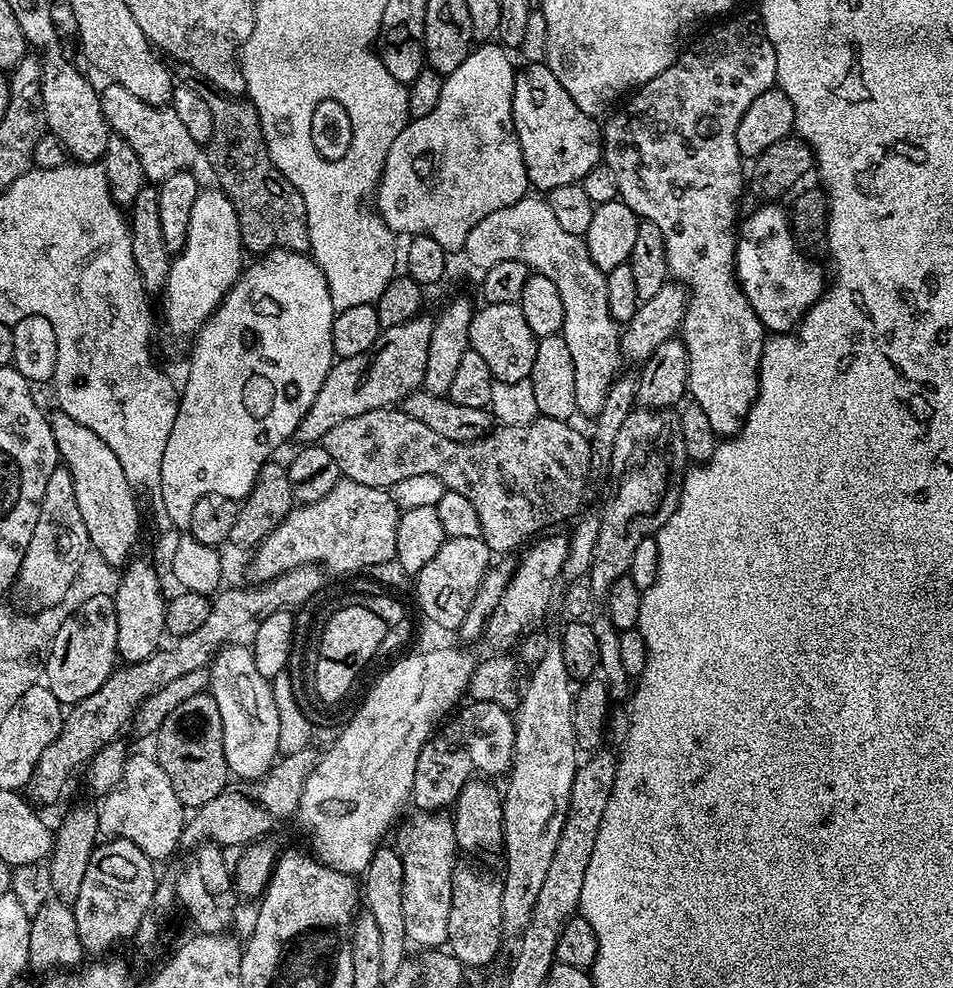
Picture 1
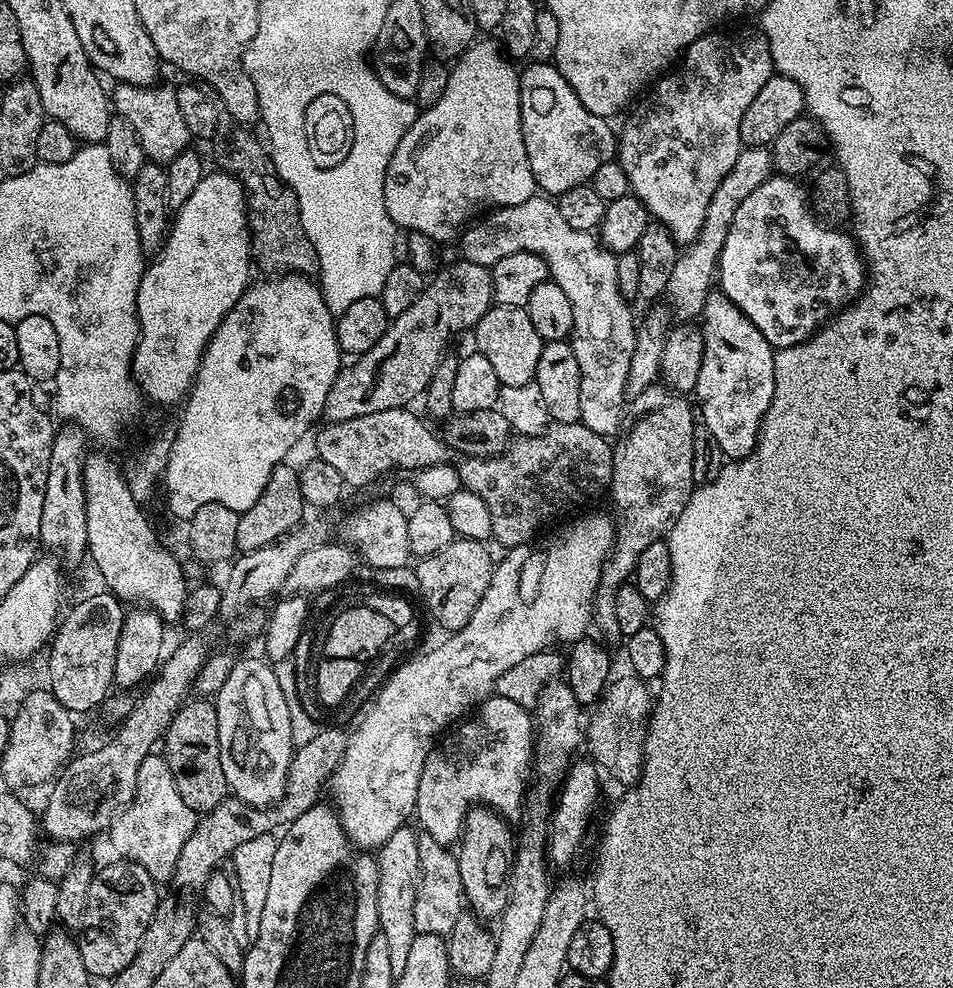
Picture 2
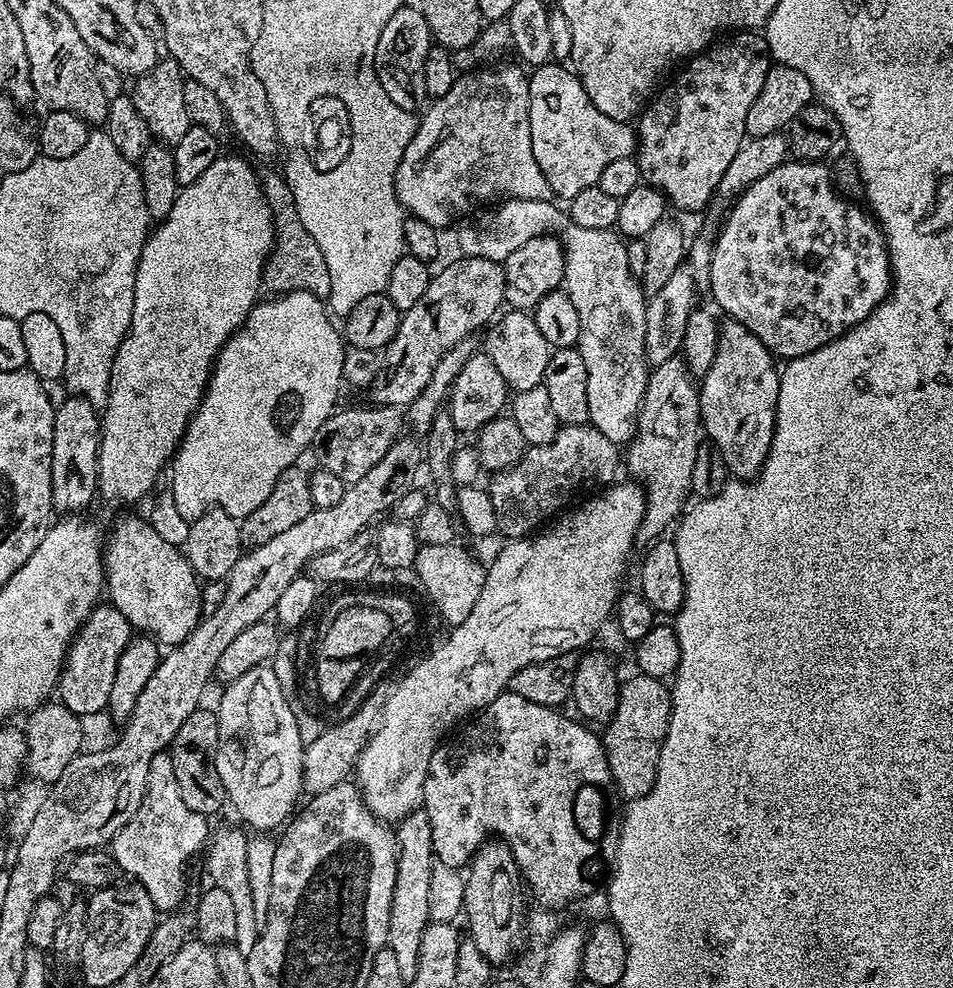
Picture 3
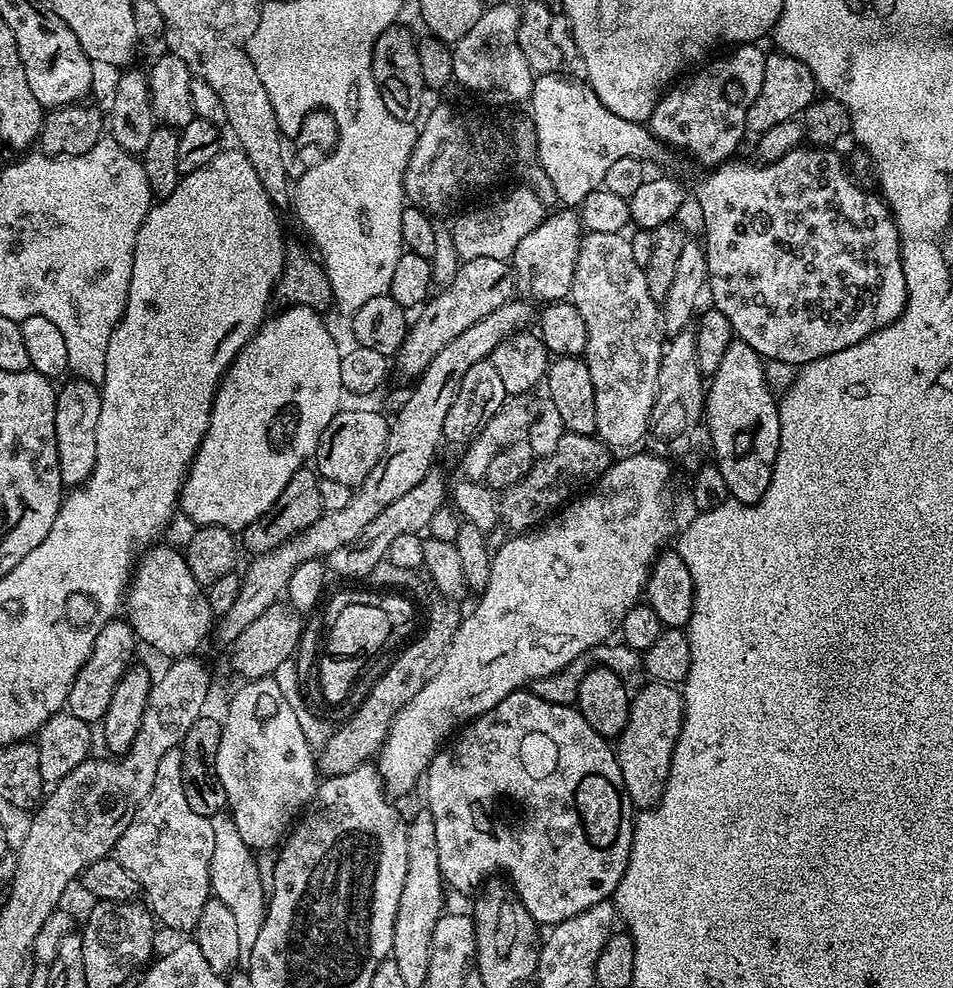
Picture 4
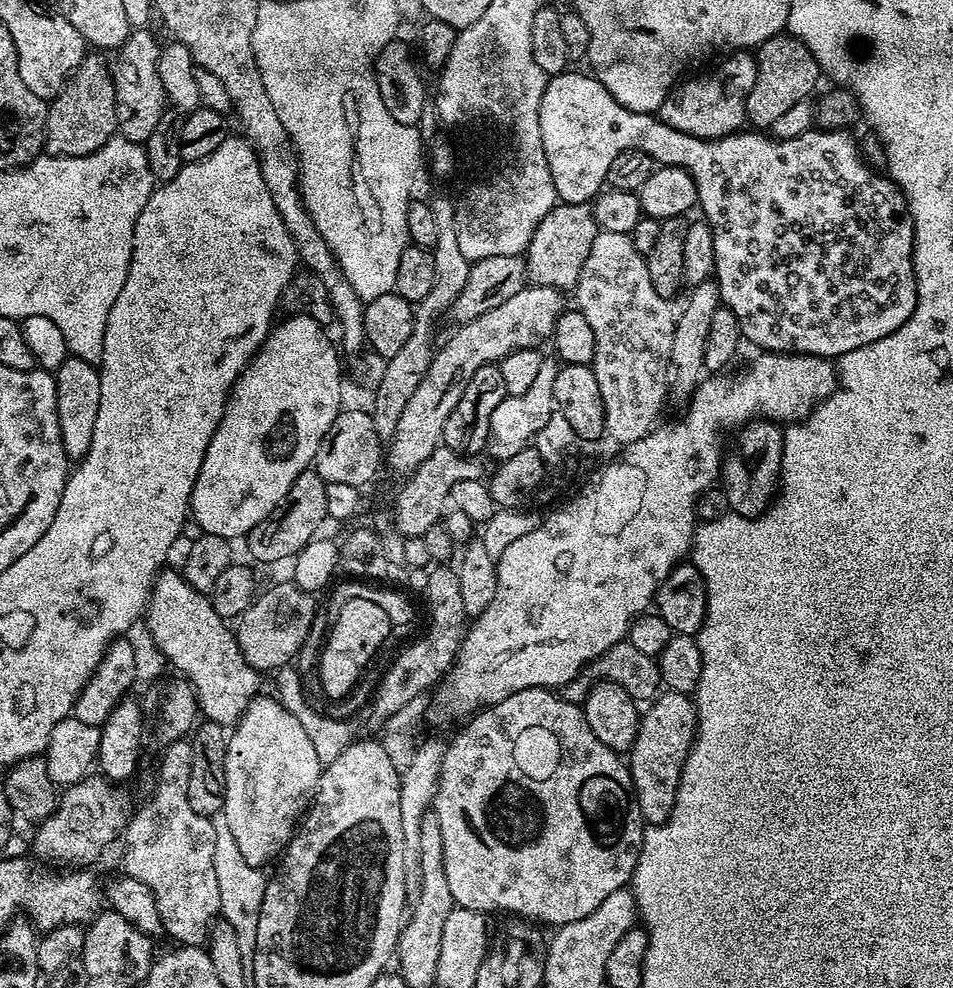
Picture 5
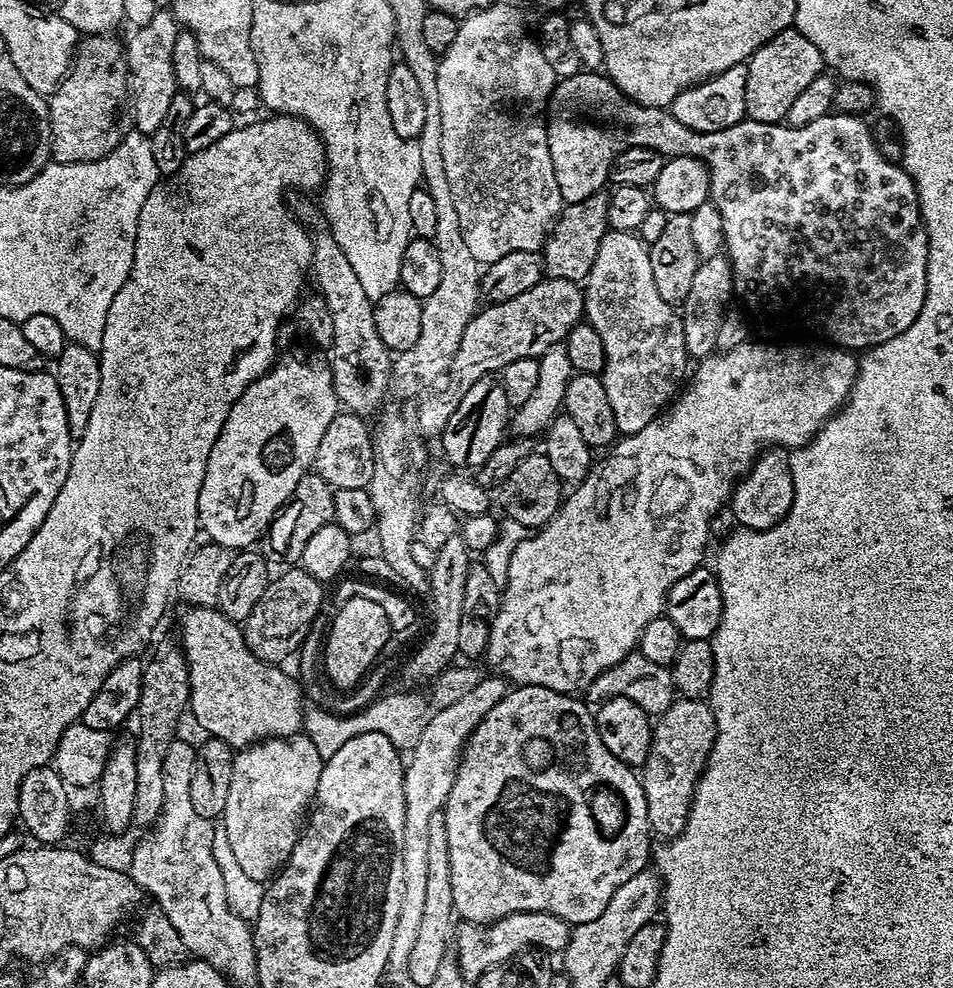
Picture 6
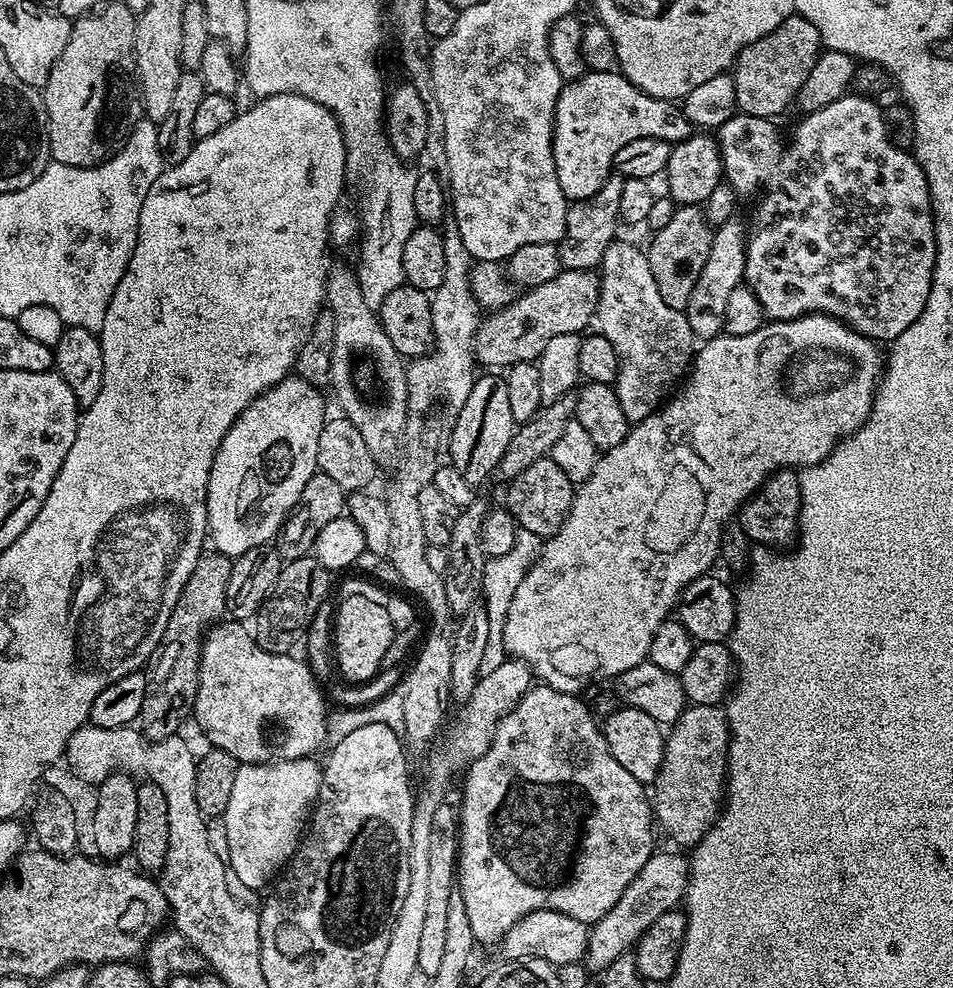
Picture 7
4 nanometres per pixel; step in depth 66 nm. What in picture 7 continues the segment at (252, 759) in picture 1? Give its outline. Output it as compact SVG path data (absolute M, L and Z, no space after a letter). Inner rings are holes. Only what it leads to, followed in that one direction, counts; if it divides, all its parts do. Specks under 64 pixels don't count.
M312 758L273 760L266 764L240 764L237 767L230 802L226 802L222 821L229 839L227 867L238 875L245 886L255 890L264 887L267 889L281 875L288 861L296 855L302 833L306 828L306 821L310 816L309 809L315 805L316 797L320 794L322 768L319 763L315 764L316 762Z

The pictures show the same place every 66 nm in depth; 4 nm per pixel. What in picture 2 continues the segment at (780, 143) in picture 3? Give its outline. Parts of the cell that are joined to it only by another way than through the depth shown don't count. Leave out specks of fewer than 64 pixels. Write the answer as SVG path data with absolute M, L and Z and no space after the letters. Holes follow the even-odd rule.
M743 147L730 173L719 183L713 198L706 210L702 230L696 235L691 244L687 245L678 255L674 264L673 273L667 282L665 295L676 299L675 317L682 322L697 319L704 310L705 300L712 290L716 269L720 258L722 246L725 245L726 234L729 233L730 224L734 220L734 213L747 195L768 180L773 173L772 153L769 147Z

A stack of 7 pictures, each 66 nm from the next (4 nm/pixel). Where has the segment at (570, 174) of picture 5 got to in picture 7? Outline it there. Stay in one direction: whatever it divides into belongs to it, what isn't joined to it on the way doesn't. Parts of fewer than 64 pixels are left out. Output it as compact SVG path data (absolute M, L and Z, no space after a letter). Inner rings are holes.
M613 70L610 72L593 72L585 71L583 76L576 80L569 80L560 89L560 97L558 98L558 106L556 107L556 121L552 127L552 149L554 150L554 166L558 170L558 186L562 186L564 195L569 201L590 198L603 183L606 182L608 176L613 171L612 163L618 154L618 150L622 150L622 146L626 146L626 142L634 142L634 138L658 138L659 140L667 140L669 142L679 142L687 140L693 135L694 126L687 118L684 117L683 107L677 106L671 100L659 100L650 94L646 94L642 90L638 90L638 86L634 86L626 77L621 76L619 71ZM845 94L830 102L817 112L807 113L804 121L796 128L792 141L784 148L784 140L775 128L773 121L766 116L746 116L737 114L730 117L721 128L715 129L714 139L720 146L720 158L724 162L723 179L731 184L737 197L744 198L759 188L765 188L764 201L756 208L760 224L756 224L746 236L746 264L743 283L755 294L764 308L769 321L796 320L799 316L833 316L843 324L853 328L858 334L877 342L891 342L906 330L922 314L928 301L930 286L934 278L936 265L936 223L932 217L932 199L928 189L928 179L911 151L903 152L892 145L888 137L888 128L884 125L884 116L875 99L855 94Z

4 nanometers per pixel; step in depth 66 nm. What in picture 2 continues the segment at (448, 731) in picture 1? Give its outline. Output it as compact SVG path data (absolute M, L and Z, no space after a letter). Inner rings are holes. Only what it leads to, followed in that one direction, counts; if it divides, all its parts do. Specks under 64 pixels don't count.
M489 696L471 715L461 719L426 758L422 778L418 778L415 823L420 823L434 842L452 846L459 841L466 814L474 806L490 807L505 820L515 822L520 807L526 804L524 791L534 764L533 745L533 713L518 702L510 702L510 698Z

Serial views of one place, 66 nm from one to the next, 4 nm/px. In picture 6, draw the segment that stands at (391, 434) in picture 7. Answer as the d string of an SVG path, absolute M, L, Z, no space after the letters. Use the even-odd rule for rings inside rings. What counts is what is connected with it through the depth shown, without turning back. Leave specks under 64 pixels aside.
M292 190L287 193L286 203L292 209L293 216L300 221L308 230L308 235L312 237L312 267L311 275L316 275L318 295L326 298L326 307L330 309L330 318L334 321L334 338L331 348L326 352L326 363L328 369L332 371L332 381L334 382L334 394L337 401L347 411L353 412L355 416L372 418L379 413L382 403L388 394L390 386L390 374L393 353L388 351L386 342L378 338L378 329L374 326L374 300L373 297L362 290L360 279L354 275L354 269L350 267L350 261L346 259L346 253L342 246L338 246L338 241L328 228L328 219L324 217L323 211L311 200L311 195L300 190Z

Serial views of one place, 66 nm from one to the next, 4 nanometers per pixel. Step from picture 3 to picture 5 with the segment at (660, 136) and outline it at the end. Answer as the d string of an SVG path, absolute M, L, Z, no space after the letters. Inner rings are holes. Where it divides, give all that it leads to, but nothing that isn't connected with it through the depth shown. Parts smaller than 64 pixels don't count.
M741 50L725 55L720 62L713 72L705 76L677 83L662 102L658 113L661 122L674 130L682 130L682 134L694 134L703 140L717 140L745 127L746 98L750 90L754 90L754 78L758 78L755 55Z

